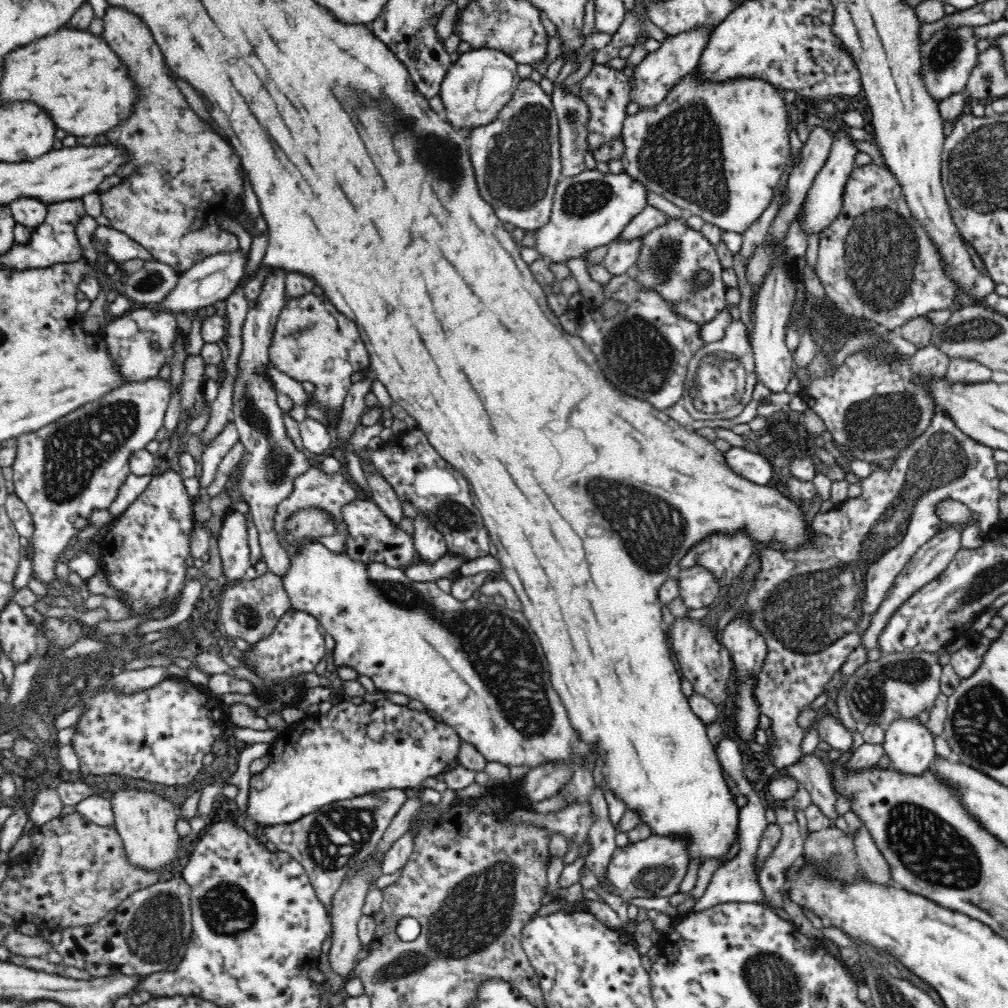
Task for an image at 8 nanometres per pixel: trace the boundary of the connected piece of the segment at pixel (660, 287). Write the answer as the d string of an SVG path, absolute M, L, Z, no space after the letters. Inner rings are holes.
M669 216L662 226L656 226L640 239L638 259L631 269L642 291L662 295L674 313L700 326L712 322L728 306L728 287L722 279L724 270L716 246L702 235L702 231L690 228L684 220ZM700 274L709 274L709 282L704 283Z

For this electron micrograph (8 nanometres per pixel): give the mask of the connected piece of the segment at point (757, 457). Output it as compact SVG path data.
M732 447L724 456L728 466L744 478L762 485L779 484L774 476L774 466L764 455Z

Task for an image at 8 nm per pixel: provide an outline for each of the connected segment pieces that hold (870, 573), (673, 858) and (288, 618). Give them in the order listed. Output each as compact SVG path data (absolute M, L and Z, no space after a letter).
M945 411L935 412L932 426L901 450L889 471L874 467L868 477L861 478L848 470L846 457L834 458L836 465L844 470L844 478L849 484L861 486L862 494L839 502L827 512L819 512L811 520L815 530L815 547L790 553L767 546L756 554L755 559L760 560L760 568L734 620L751 622L751 626L766 641L767 654L756 684L756 699L762 706L761 713L771 718L776 740L767 754L778 770L798 764L800 758L803 758L800 746L804 729L796 723L800 712L820 697L824 686L861 644L862 634L867 630L872 614L887 596L897 574L902 572L923 544L940 532L942 520L937 513L939 502L953 500L965 504L978 516L978 525L984 534L992 532L999 522L998 461L993 452L994 449L964 434L950 414Z
M650 835L644 840L616 850L600 877L609 892L628 902L634 898L670 897L678 893L678 886L686 872L688 872L688 853L684 839Z
M292 608L283 614L274 633L269 638L255 642L252 649L242 652L243 656L239 659L240 667L246 667L262 681L275 683L272 688L265 687L262 690L254 686L253 693L260 696L260 699L264 700L264 704L278 701L286 707L298 708L308 686L297 682L297 678L314 672L316 665L326 657L326 634L326 630L319 621L308 613Z

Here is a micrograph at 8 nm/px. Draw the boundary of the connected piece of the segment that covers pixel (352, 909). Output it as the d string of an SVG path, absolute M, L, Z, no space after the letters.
M366 865L356 872L351 879L344 881L340 888L335 892L332 900L331 925L332 925L332 945L329 950L328 962L332 972L342 978L347 978L353 968L357 965L356 954L360 952L360 940L358 939L358 930L356 925L360 916L362 916L362 907L368 894L369 887L380 876L380 865Z

